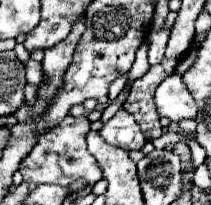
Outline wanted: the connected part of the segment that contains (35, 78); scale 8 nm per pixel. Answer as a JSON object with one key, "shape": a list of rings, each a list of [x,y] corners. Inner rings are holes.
{"shape":[[[29,60],[29,62],[27,62],[27,82],[33,84],[33,86],[39,86],[39,84],[43,82],[41,64],[35,62],[35,60]]]}

